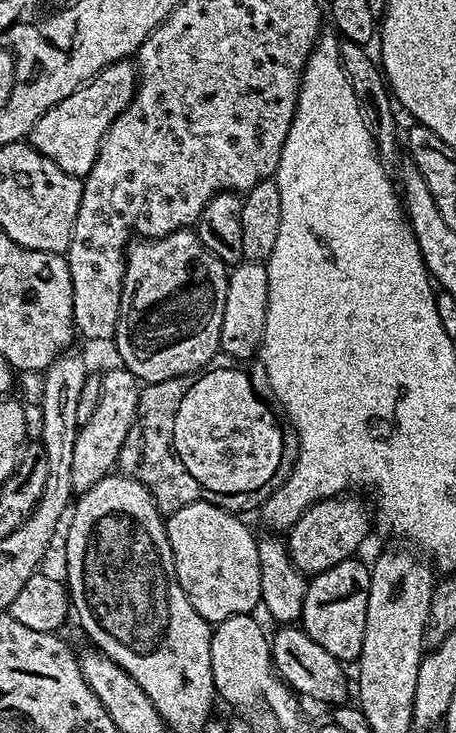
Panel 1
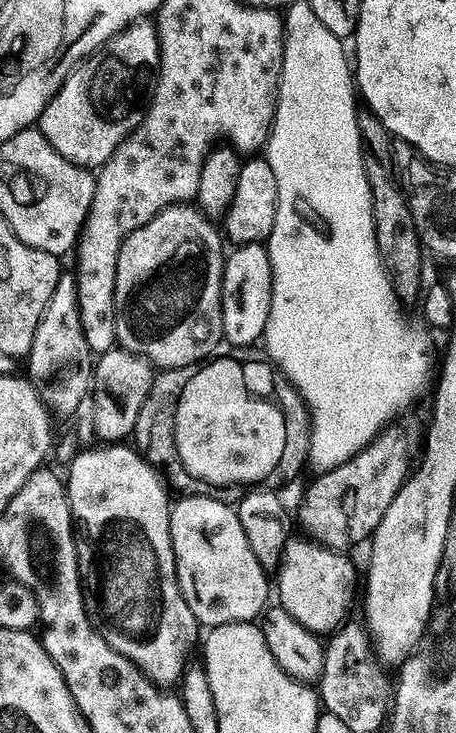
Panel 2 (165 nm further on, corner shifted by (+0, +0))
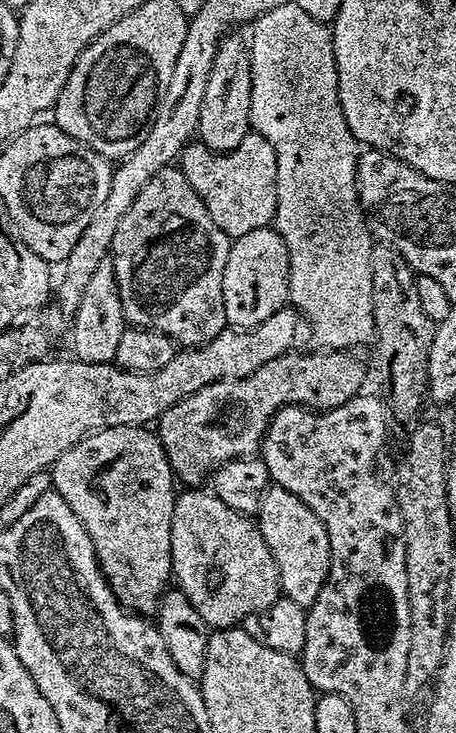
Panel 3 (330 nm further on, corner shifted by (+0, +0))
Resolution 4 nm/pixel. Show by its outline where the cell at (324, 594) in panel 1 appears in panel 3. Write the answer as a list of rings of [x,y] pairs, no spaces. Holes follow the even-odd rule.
[[[269,487],[258,513],[258,527],[276,563],[281,593],[306,610],[318,598],[330,570],[330,538],[326,526],[297,496]]]

